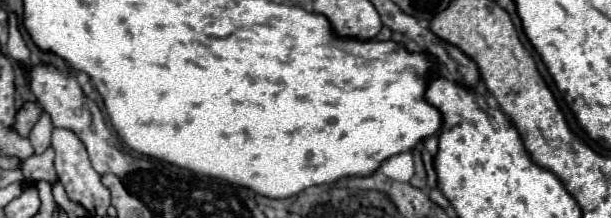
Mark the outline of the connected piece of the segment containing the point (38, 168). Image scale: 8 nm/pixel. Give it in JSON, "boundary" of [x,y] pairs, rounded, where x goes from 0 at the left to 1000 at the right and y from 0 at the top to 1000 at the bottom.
{"boundary":[[[79,679],[72,706],[59,716],[59,725],[46,725],[36,743],[36,798],[43,826],[75,826],[82,853],[92,844],[92,780],[85,761],[85,725],[88,725],[85,679]]]}

